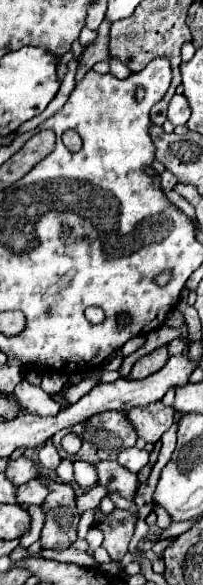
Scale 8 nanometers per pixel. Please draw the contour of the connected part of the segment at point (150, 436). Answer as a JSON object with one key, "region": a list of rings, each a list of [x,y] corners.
{"region":[[[154,402],[148,406],[138,406],[126,412],[128,420],[134,424],[140,438],[154,444],[160,436],[174,424],[174,408],[162,406],[162,402]]]}

